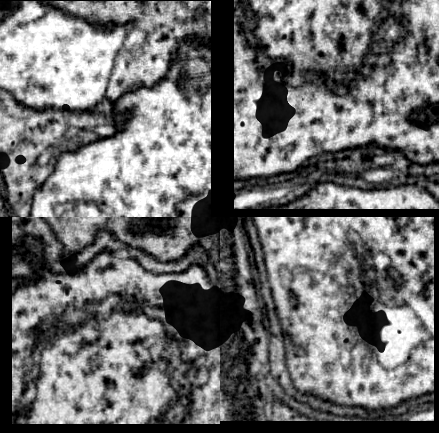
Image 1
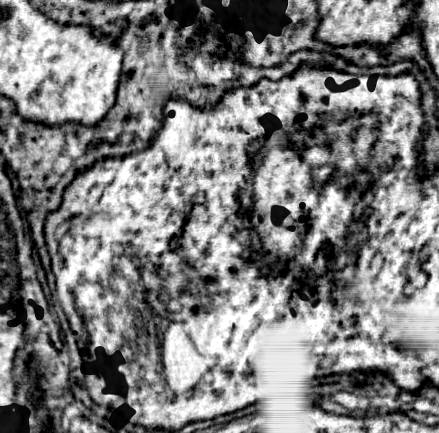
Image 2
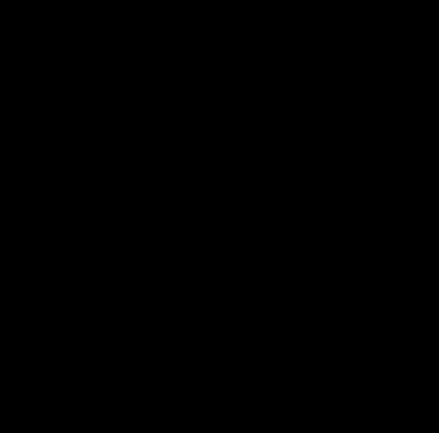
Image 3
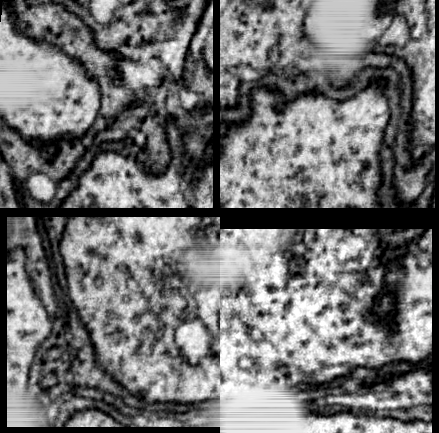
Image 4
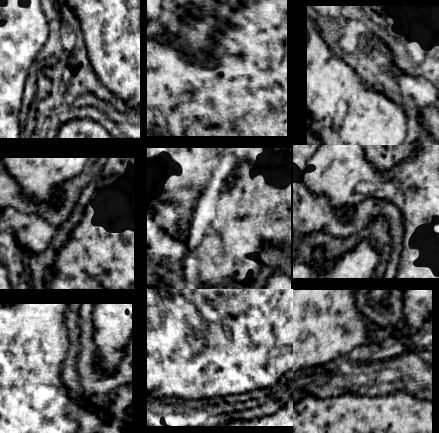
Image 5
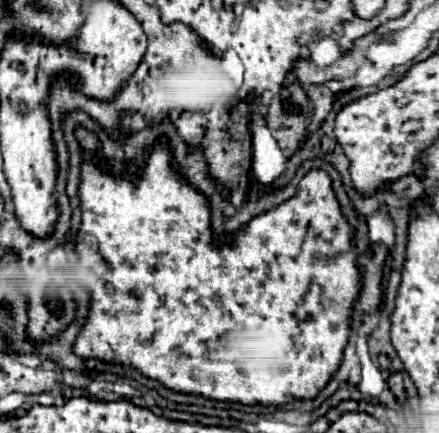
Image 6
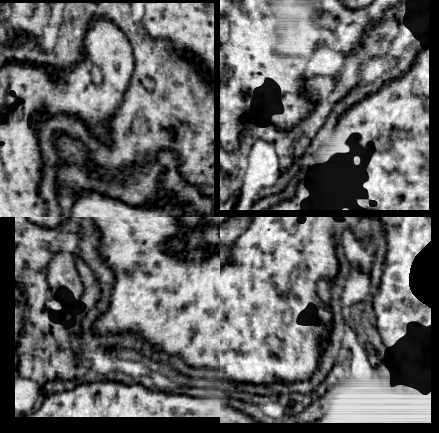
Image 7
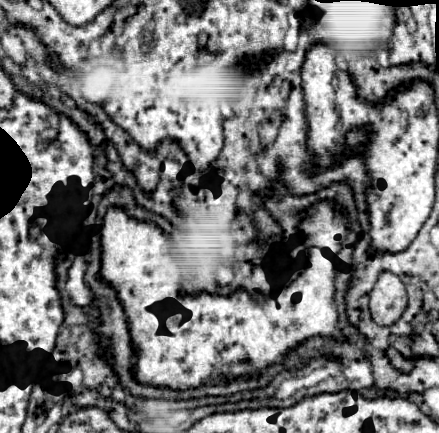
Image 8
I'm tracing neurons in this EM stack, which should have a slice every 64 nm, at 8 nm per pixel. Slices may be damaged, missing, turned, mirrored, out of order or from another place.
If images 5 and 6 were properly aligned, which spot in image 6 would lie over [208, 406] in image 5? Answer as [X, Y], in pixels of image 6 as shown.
[251, 416]

